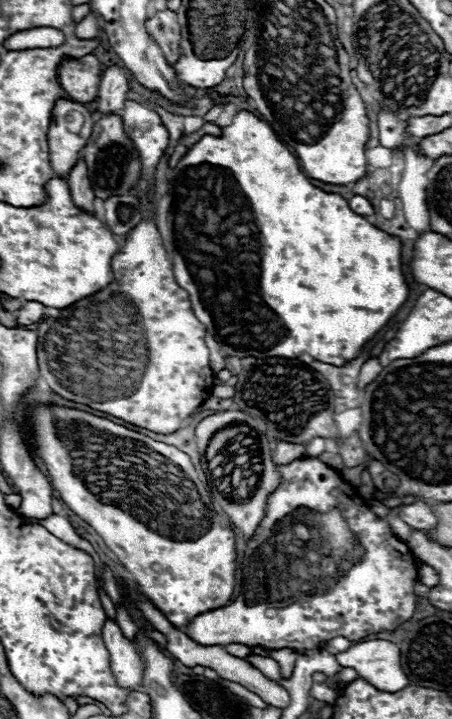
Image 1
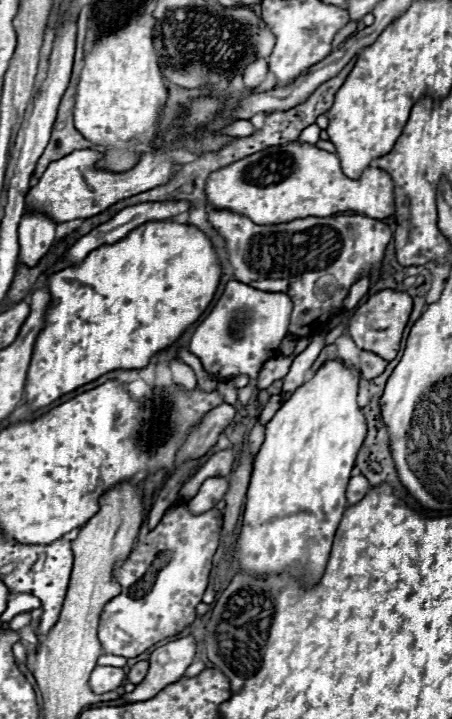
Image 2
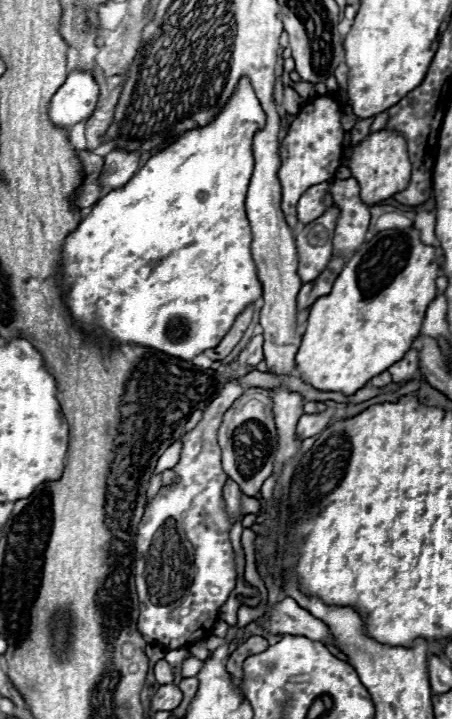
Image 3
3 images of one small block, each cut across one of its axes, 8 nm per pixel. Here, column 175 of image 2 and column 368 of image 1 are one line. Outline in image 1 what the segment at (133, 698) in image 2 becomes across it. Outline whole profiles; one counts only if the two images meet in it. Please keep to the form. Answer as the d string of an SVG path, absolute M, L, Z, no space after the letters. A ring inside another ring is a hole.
M368 640L368 642L358 642L350 646L346 652L336 654L336 662L344 668L354 668L360 678L370 682L374 688L382 692L398 692L406 688L410 682L406 674L400 668L400 650L396 644L386 642L386 640Z

